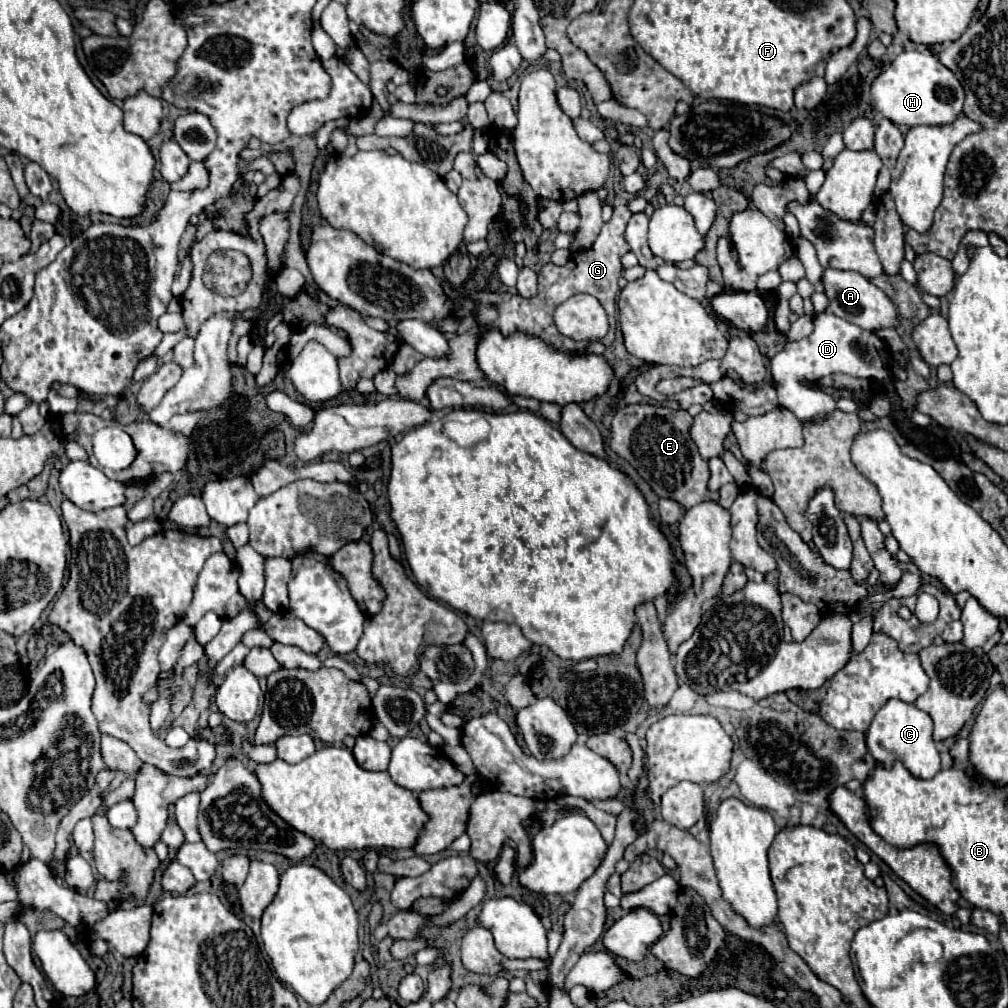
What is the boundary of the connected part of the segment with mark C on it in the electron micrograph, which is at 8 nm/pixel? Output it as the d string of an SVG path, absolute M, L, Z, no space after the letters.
M890 699L872 719L870 729L866 731L866 743L874 759L882 761L886 767L890 767L894 761L902 761L912 775L930 779L940 771L940 755L932 739L932 727L932 717L926 711L918 709L916 703Z

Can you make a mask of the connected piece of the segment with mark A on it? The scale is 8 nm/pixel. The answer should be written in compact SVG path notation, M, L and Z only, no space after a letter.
M826 269L824 271L824 291L830 297L830 307L828 311L860 325L862 329L870 331L880 331L880 329L896 329L900 325L900 313L894 301L878 289L874 283L870 283L866 277L854 271L838 271L838 269Z

